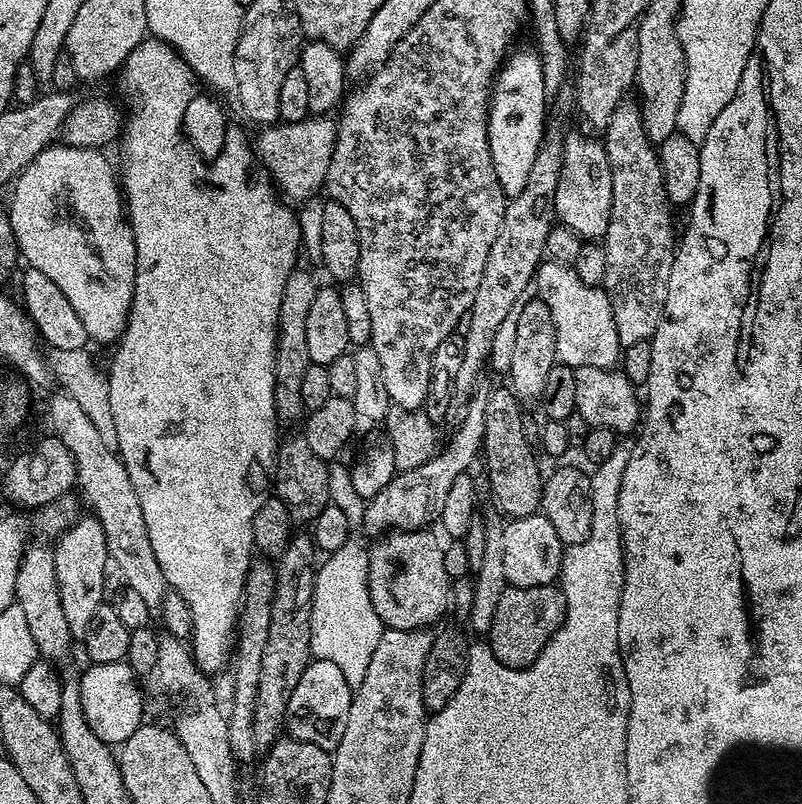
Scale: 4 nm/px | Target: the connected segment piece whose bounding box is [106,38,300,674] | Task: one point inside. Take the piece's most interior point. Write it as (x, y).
(191, 383)

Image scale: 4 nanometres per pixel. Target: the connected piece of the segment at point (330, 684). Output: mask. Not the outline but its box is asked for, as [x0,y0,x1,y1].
[286,662,353,750]

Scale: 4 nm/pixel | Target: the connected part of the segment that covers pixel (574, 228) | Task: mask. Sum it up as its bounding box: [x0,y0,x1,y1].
[552,130,613,241]

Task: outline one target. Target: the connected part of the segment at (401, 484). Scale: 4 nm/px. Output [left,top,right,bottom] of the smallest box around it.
[363,390,488,534]

